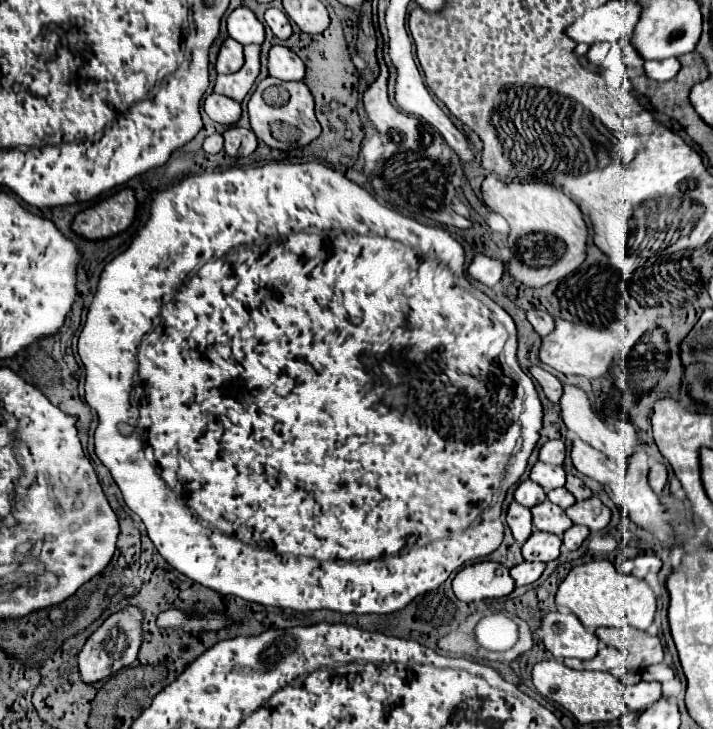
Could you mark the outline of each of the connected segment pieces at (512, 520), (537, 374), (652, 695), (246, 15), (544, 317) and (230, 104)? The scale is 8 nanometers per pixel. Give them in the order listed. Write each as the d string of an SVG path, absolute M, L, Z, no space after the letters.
M512 501L506 521L508 521L508 527L512 529L512 535L514 535L516 543L524 545L528 541L528 537L532 535L532 531L534 531L530 509L526 509L526 507L518 505L516 501Z
M530 367L530 375L542 385L546 397L552 401L552 403L558 403L560 397L562 397L562 383L556 375L552 375L550 371L542 369L542 367Z
M640 681L636 685L626 687L624 699L630 711L644 711L648 705L656 703L662 697L662 685L658 681Z
M238 7L228 15L228 33L242 45L262 43L264 41L264 25L256 19L256 15L248 7Z
M532 309L532 311L526 311L526 315L528 315L528 321L532 323L532 327L536 329L538 335L546 337L548 331L554 329L554 319L548 313L538 311L538 309Z
M212 93L210 97L206 97L204 111L212 121L216 121L220 125L228 125L228 127L236 125L240 119L240 113L242 113L238 101L218 95L218 93Z

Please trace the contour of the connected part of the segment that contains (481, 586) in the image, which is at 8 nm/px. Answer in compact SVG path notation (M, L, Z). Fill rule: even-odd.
M482 561L464 567L454 577L452 587L460 601L482 601L506 597L516 585L508 567L494 561Z

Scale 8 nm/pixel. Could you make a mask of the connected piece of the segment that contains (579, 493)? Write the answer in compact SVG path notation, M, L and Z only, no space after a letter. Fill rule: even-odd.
M568 475L568 477L566 477L566 489L568 489L578 501L584 501L584 499L592 497L592 491L590 491L578 477L574 477L574 475Z

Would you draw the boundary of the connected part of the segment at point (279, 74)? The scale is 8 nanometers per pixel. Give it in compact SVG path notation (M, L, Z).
M274 45L268 55L268 73L282 81L302 81L304 63L302 59L284 45Z

